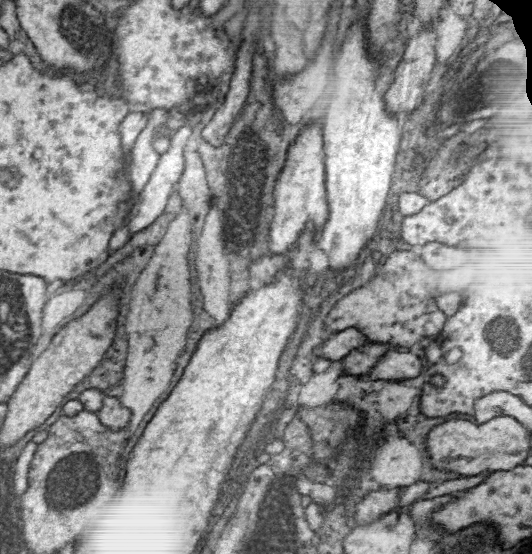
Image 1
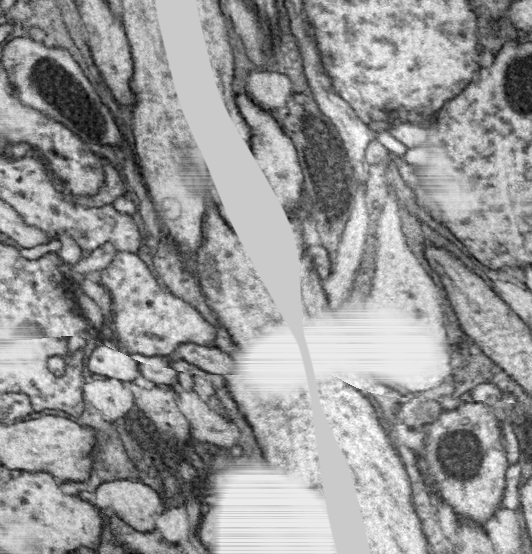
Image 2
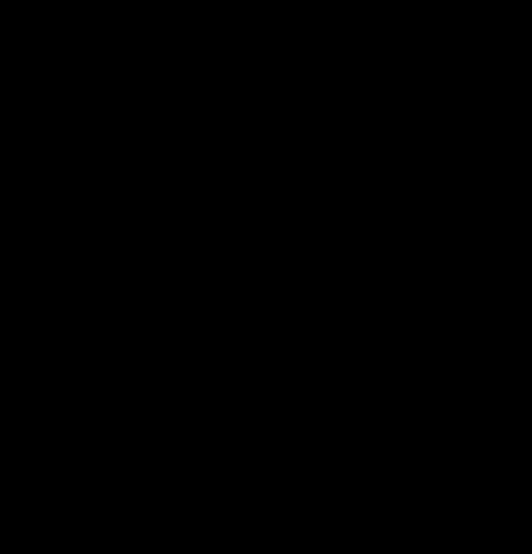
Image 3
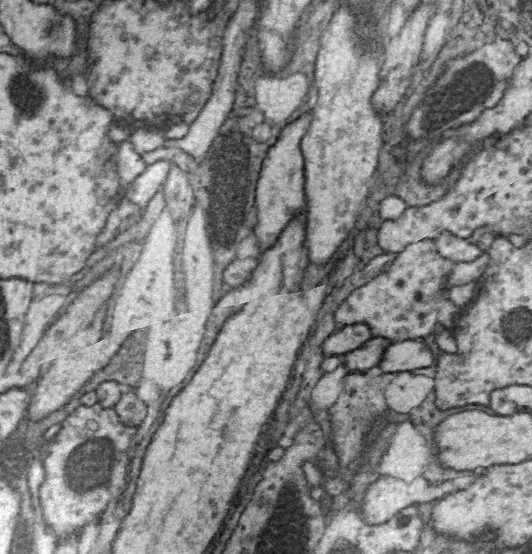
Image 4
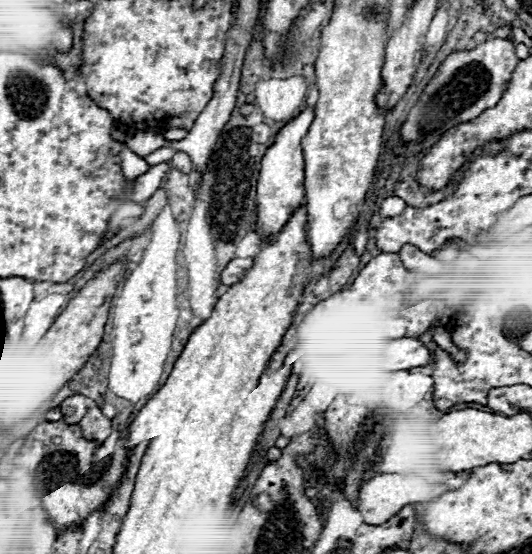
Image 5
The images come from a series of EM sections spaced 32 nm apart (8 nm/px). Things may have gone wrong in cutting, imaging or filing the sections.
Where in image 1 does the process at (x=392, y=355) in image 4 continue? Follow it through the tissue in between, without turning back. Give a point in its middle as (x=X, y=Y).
(x=393, y=366)

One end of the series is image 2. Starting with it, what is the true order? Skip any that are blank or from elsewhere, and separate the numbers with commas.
2, 5, 4, 1

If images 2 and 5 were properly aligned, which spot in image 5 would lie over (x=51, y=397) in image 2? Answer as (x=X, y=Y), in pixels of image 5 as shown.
(x=465, y=389)

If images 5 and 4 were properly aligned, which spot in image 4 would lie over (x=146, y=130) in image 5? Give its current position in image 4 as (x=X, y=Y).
(x=145, y=129)

